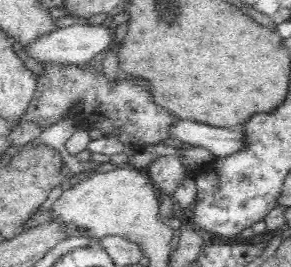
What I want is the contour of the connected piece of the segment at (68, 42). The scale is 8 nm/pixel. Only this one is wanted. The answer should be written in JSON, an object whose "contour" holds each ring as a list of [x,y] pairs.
{"contour":[[[108,21],[100,25],[91,25],[84,23],[77,23],[67,27],[55,30],[43,38],[39,38],[33,46],[25,48],[25,54],[33,58],[40,64],[43,61],[63,62],[63,63],[80,63],[87,62],[95,58],[99,52],[107,50],[109,44],[117,38],[117,34],[109,28]]]}

